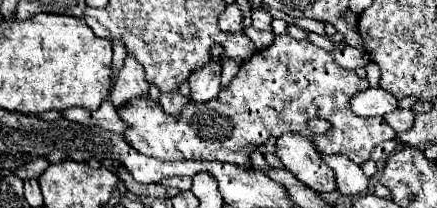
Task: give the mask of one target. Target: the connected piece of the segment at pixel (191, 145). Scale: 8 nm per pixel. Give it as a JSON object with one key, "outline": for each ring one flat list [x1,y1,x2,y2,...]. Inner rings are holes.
{"outline":[[283,34,283,36,275,36,275,40,273,40,273,44,271,44,269,48,259,50,257,54,253,54,251,60,245,62,245,64,239,68,239,72,237,72,235,78,229,82,229,86,219,92,217,98,213,98,213,100,209,100,209,102,199,102,199,104,187,102,187,106,183,108,183,112,181,112,179,116,169,116,169,114,165,114,165,110,161,108,161,104,155,102,155,100,151,100,149,96,147,96,147,98,135,98,135,102,131,102,131,106,119,106,117,110,119,110,119,116,123,118,123,122,127,122,127,134,123,134,123,138,127,140,127,144,133,146,137,152,141,152,141,154,145,154,145,156,153,156,153,158,159,158,159,160,165,160,165,162,175,162,175,160,221,160,221,162,229,162,229,164,237,164,237,166,249,168,249,166,251,166,251,160,249,160,251,152,255,152,255,150,257,150,261,144,265,144,271,136,281,138,285,132,299,132,299,134,305,134,305,136,309,134,311,140,313,140,313,144,317,146,317,150,319,150,321,154,343,154,343,156,347,156,349,160,353,160,355,164,363,164,363,162,369,160,369,156,371,156,371,152,373,152,373,148,375,148,377,144,395,138,395,130,393,130,383,118,363,118,363,116,357,116,357,114,351,112,351,106,349,106,351,96,357,94,359,90,367,90,367,88,369,88,367,78,359,78,355,72,351,72,351,70,339,66,339,64,331,58,331,52,317,48,317,46,311,44,309,40,295,40,295,38,291,38,289,34],[311,118,323,118,323,120,327,120,327,122,331,124,331,130,329,130,327,134,315,134,315,132,311,132,309,126,307,126,307,122,309,122]]}

